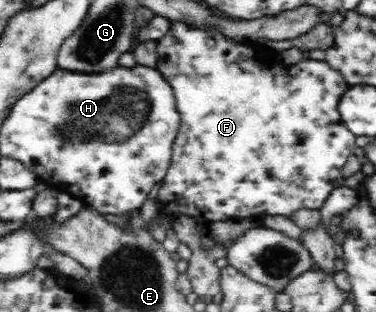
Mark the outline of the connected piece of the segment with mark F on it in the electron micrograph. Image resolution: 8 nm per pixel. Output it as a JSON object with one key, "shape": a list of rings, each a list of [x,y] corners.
{"shape":[[[169,20],[169,29],[166,36],[160,38],[156,44],[156,66],[155,69],[162,73],[163,79],[172,87],[175,105],[179,112],[180,124],[172,143],[172,152],[166,174],[160,181],[158,194],[154,196],[158,216],[167,219],[178,216],[189,216],[193,218],[202,233],[203,228],[210,224],[226,222],[226,220],[242,220],[242,218],[254,218],[254,216],[284,216],[290,217],[302,208],[320,211],[324,202],[330,198],[332,190],[336,188],[336,178],[342,176],[342,168],[350,154],[358,154],[358,148],[354,140],[356,135],[350,131],[348,125],[342,120],[339,111],[339,102],[351,85],[346,82],[343,74],[337,68],[332,67],[328,61],[300,60],[292,66],[277,65],[270,61],[270,51],[258,51],[251,49],[248,43],[242,44],[233,40],[222,32],[218,24],[196,25],[189,21]]]}

